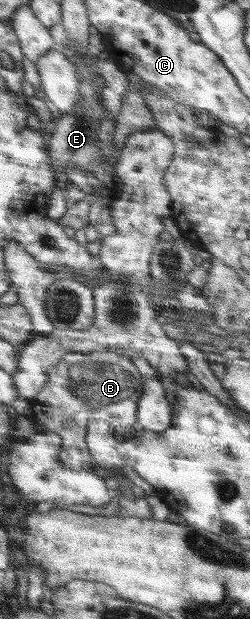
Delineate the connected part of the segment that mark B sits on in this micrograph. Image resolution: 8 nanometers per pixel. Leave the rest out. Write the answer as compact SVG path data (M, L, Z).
M118 350L65 353L59 363L47 369L47 381L36 397L29 400L30 410L25 417L41 428L41 434L54 432L62 438L60 463L63 468L95 472L93 465L97 463L90 457L85 442L89 420L108 420L117 435L126 427L133 429L143 381L145 378L132 359Z

